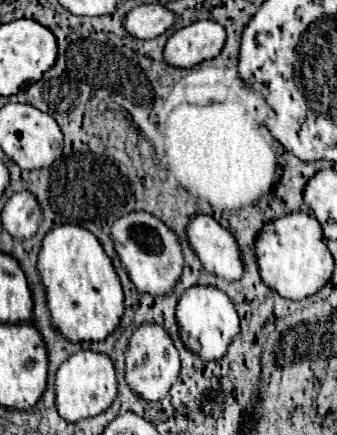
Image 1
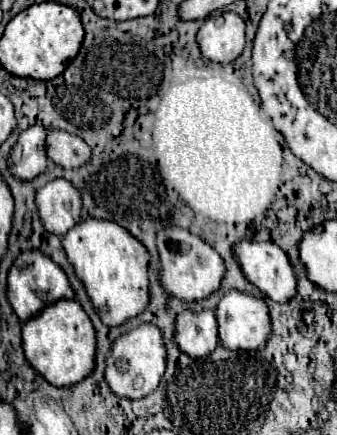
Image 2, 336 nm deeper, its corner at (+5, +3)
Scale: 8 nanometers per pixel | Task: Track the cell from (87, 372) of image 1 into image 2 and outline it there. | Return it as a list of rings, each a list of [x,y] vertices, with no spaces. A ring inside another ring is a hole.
[[[142,323],[114,341],[112,351],[106,359],[106,381],[118,397],[128,397],[128,399],[146,397],[158,387],[160,377],[164,375],[166,369],[166,357],[168,353],[162,331],[152,323]]]

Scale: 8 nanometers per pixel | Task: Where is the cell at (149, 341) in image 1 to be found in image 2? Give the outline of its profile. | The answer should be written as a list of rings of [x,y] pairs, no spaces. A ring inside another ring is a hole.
[[[210,309],[184,311],[176,319],[176,343],[190,357],[206,357],[220,345],[218,319]]]

